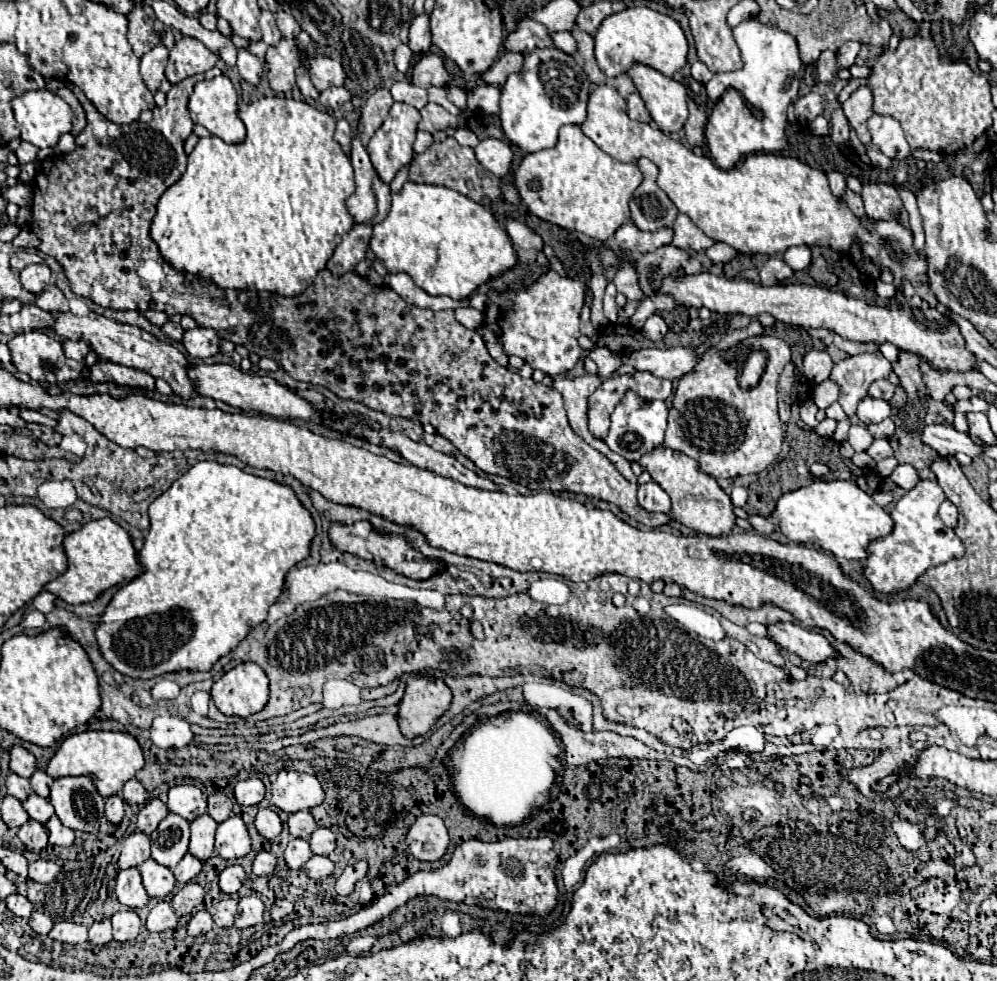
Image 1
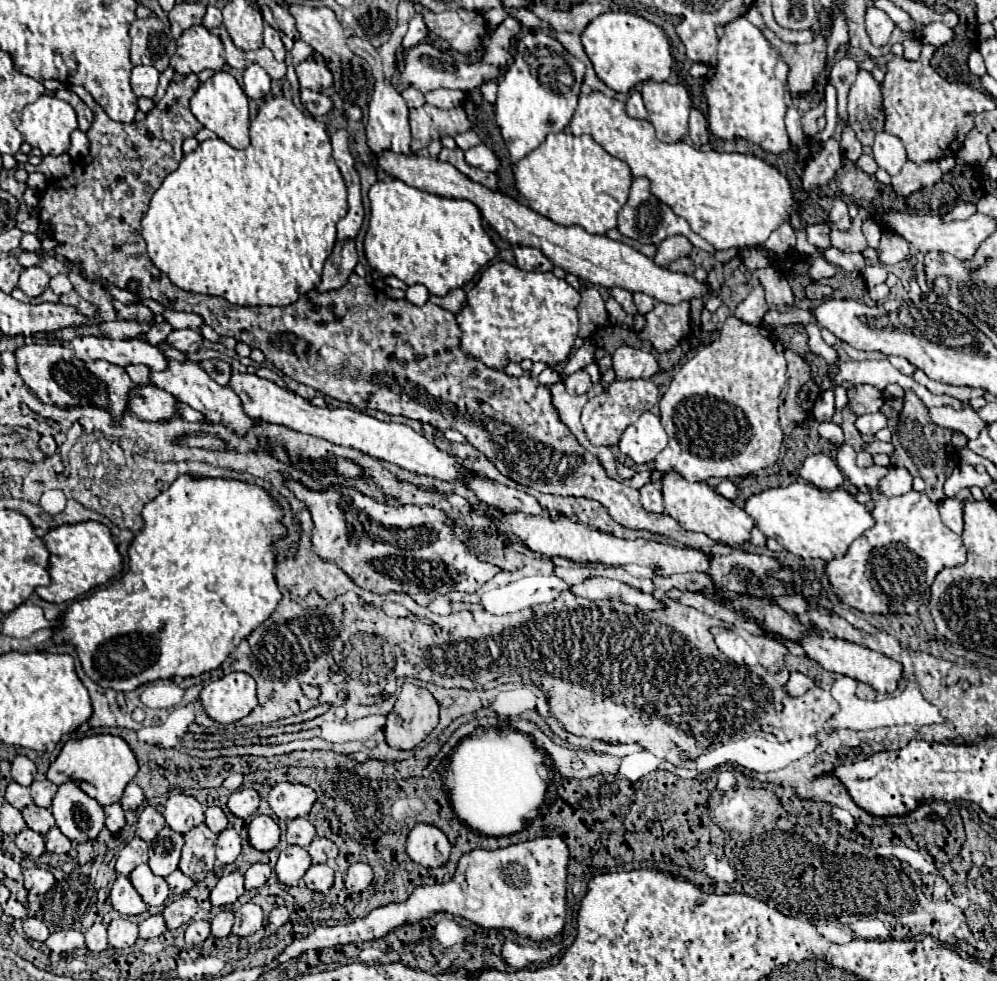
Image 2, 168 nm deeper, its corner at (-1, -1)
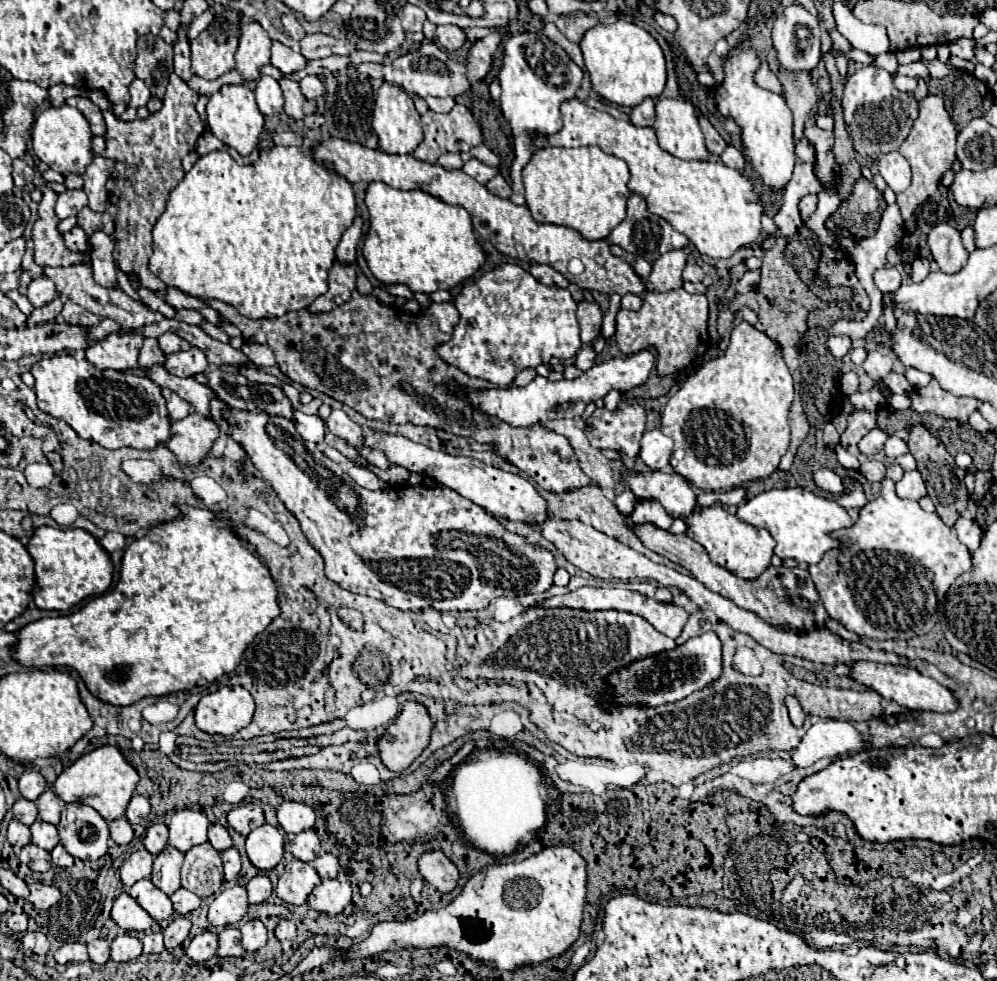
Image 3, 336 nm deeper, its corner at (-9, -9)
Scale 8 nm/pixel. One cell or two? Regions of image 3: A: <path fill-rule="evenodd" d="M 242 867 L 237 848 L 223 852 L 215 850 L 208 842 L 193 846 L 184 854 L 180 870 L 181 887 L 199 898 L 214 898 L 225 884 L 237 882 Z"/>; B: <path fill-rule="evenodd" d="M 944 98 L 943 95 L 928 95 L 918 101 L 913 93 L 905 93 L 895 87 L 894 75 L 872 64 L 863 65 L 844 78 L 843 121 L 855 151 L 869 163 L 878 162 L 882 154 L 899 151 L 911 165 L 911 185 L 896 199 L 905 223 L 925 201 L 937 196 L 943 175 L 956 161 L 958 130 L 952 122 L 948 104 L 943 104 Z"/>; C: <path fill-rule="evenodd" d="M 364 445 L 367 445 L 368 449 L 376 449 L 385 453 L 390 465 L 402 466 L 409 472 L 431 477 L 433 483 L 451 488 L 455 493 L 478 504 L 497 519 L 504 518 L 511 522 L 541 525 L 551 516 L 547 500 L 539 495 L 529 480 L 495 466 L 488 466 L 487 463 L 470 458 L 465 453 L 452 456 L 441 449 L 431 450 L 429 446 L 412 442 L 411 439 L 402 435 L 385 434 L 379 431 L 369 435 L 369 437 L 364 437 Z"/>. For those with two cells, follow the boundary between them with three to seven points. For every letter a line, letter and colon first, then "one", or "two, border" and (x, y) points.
A: two, border (220, 852), (219, 856), (225, 883)
B: two, border (919, 101), (918, 113), (898, 150)
C: one

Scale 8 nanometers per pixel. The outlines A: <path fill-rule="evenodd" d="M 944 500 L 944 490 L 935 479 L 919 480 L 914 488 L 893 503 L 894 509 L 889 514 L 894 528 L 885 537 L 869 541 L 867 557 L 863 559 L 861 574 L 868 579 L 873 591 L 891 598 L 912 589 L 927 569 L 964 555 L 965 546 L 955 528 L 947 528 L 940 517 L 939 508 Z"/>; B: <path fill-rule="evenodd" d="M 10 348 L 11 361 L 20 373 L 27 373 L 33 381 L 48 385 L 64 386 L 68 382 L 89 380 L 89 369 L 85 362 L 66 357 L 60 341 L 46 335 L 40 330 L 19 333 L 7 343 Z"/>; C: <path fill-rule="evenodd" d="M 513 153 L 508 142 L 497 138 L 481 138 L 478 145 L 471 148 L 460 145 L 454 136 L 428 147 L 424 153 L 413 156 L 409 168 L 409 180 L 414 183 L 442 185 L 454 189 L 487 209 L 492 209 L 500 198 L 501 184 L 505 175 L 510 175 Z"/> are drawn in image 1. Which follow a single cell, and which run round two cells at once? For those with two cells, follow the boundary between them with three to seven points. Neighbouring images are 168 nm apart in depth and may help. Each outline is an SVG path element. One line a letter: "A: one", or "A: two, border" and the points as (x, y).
A: one
B: one
C: two, border (473, 148), (476, 160), (502, 180)

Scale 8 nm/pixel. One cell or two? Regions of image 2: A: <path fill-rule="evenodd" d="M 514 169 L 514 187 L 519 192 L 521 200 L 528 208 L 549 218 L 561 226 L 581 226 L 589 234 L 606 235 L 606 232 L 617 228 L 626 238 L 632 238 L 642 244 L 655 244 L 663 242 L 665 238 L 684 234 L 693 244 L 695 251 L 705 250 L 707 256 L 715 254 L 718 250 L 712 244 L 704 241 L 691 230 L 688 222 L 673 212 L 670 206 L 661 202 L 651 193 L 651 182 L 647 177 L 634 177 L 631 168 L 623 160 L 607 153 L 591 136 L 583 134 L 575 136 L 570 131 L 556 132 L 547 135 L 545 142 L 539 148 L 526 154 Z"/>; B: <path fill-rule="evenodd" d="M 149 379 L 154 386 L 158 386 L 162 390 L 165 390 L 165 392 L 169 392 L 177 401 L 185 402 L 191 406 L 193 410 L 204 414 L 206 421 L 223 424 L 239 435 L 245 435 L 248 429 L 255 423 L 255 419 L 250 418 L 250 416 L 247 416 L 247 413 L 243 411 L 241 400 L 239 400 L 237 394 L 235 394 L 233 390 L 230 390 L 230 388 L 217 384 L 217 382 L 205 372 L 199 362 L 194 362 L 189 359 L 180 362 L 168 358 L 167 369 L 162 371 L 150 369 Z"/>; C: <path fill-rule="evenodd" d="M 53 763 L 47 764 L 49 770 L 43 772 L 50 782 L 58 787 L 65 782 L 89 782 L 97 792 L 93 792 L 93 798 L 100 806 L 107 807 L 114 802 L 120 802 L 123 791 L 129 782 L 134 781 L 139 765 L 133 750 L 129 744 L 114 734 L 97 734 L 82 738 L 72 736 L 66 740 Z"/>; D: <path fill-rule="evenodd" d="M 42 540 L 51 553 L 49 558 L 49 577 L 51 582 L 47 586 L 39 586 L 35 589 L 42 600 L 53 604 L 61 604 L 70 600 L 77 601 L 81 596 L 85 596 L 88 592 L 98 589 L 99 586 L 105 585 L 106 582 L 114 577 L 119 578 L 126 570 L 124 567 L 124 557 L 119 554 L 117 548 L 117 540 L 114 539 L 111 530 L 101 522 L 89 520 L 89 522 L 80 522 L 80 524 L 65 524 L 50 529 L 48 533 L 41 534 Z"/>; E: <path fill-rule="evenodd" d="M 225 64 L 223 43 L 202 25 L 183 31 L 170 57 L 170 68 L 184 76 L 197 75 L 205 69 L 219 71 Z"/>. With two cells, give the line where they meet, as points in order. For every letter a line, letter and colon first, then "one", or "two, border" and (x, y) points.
A: two, border (634, 177), (627, 199), (619, 210), (617, 227)
B: one
C: one
D: one
E: one

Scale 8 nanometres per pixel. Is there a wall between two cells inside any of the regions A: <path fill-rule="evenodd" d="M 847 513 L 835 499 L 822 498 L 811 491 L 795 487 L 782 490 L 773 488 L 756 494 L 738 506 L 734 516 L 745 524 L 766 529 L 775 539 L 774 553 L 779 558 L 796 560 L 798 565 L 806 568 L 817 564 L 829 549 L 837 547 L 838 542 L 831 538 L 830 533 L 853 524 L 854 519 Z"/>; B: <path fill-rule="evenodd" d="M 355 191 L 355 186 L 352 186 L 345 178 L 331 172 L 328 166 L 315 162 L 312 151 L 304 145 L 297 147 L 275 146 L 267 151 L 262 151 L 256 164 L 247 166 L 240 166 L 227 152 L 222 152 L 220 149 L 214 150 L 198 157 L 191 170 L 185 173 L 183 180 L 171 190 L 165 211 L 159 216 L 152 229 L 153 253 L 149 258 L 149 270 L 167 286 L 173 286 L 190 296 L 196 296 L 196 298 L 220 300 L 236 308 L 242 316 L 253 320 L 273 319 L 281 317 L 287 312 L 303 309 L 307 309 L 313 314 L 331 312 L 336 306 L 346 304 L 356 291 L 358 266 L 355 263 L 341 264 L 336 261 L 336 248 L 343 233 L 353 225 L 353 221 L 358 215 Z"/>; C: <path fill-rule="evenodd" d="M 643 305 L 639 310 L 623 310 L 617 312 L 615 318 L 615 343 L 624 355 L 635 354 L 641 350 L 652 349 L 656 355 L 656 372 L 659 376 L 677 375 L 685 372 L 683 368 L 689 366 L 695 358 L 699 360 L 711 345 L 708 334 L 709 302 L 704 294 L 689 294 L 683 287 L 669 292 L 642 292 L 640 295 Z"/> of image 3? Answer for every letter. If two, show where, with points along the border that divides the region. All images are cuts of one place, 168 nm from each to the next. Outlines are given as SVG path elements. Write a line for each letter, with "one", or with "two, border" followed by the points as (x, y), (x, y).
A: one
B: two, border (336, 261), (327, 272), (326, 290), (305, 308)
C: one

